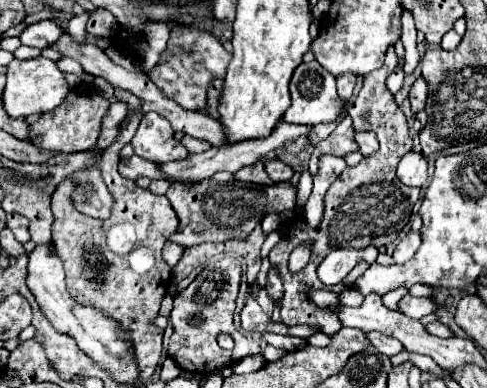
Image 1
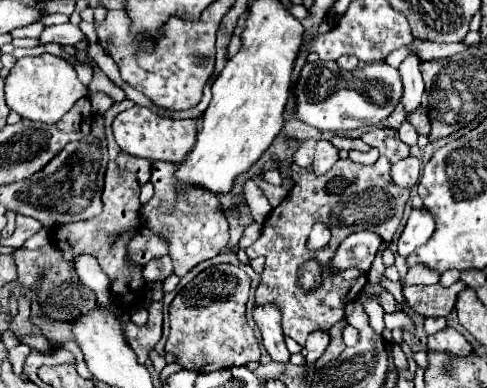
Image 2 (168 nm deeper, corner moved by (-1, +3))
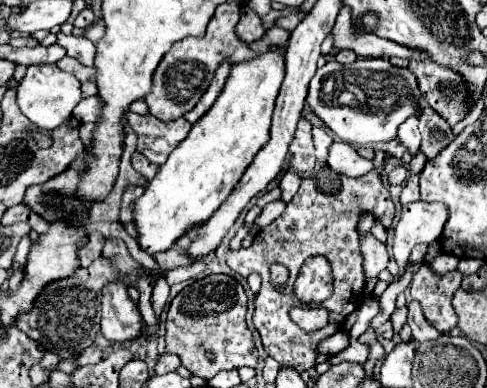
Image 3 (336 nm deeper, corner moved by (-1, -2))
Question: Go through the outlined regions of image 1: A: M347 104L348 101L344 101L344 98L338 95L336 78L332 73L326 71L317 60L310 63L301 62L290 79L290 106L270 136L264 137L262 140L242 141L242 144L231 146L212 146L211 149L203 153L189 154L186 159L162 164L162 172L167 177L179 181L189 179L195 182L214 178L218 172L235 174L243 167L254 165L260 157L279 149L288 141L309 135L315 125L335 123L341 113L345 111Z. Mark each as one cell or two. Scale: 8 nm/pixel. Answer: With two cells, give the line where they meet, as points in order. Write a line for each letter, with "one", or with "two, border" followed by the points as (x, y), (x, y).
A: two, border (281, 120), (294, 124), (309, 125), (312, 128)

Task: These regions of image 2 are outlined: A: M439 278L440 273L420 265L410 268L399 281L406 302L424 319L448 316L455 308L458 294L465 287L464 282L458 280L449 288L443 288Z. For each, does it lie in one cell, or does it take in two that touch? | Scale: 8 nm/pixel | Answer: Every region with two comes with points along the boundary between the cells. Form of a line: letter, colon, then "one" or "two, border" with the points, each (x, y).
A: two, border (438, 284), (414, 284), (403, 288)

